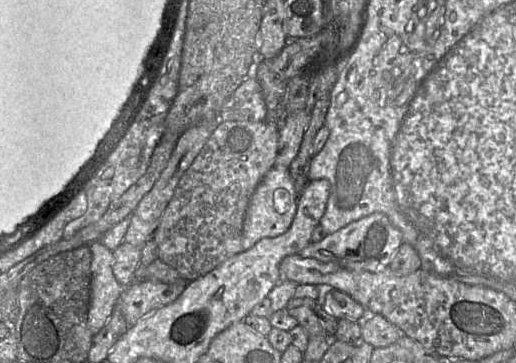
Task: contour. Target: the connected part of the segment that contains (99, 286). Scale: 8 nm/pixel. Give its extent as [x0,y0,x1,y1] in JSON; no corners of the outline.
[88,240,124,334]

